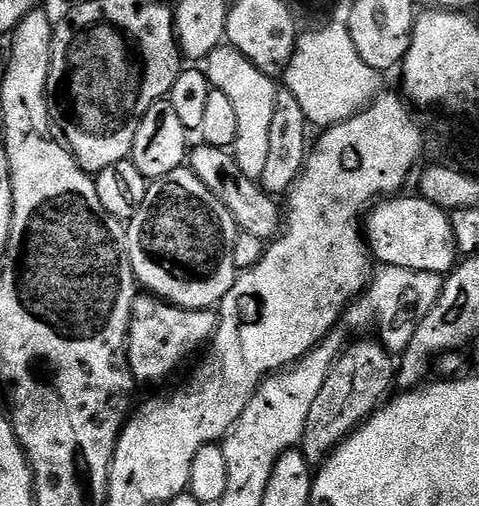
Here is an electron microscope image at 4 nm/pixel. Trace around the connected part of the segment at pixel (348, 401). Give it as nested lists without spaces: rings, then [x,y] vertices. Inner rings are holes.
[[[367,337],[360,339],[363,339],[360,343],[348,342],[339,354],[329,369],[329,377],[325,377],[325,385],[321,385],[321,393],[317,393],[313,401],[313,409],[309,409],[309,421],[305,421],[301,450],[312,465],[322,464],[348,435],[379,409],[392,394],[391,387],[396,386],[397,363],[392,353],[378,342],[370,343]]]

